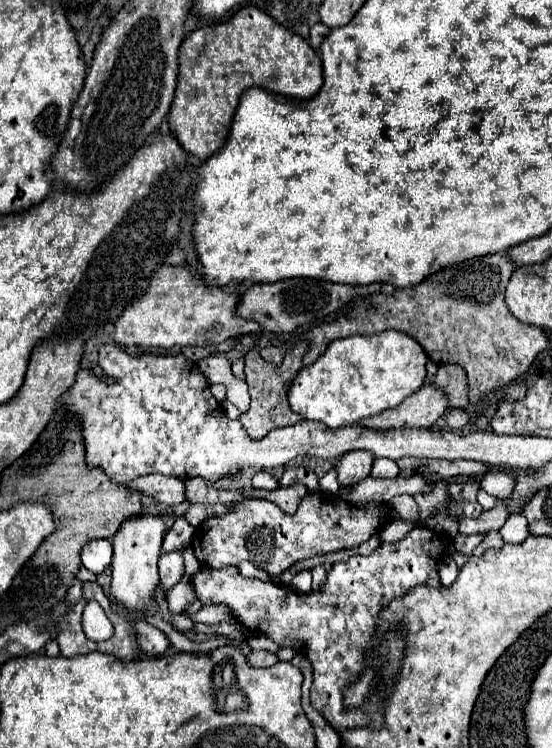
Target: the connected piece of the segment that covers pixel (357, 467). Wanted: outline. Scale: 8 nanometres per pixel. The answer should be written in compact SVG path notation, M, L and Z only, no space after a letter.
M348 452L344 454L338 464L336 464L336 472L338 472L338 484L342 488L346 486L354 486L356 482L364 480L370 476L370 468L372 468L374 458L368 452Z

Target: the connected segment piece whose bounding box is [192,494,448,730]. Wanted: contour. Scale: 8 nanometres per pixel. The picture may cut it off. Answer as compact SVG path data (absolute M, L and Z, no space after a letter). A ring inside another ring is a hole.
M396 496L388 502L396 510L396 520L410 522L412 530L398 542L382 542L370 556L352 556L346 562L338 562L328 572L324 592L296 594L290 586L276 586L258 578L244 578L236 566L220 570L200 568L192 576L192 586L202 604L226 604L232 608L236 618L250 630L260 630L280 646L300 644L304 654L310 658L314 668L314 682L310 688L310 702L334 730L352 728L376 728L384 726L384 688L392 686L398 678L400 662L404 660L406 634L392 630L380 638L380 654L384 666L380 666L380 694L372 694L358 708L346 708L344 688L348 688L360 672L366 668L368 652L376 650L378 644L378 622L380 612L388 608L394 598L404 596L414 586L440 588L438 566L448 550L448 542L434 542L434 532L420 526L420 510L412 496Z

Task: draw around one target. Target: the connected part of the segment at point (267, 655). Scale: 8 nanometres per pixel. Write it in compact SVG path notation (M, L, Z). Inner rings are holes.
M266 650L250 652L248 654L248 664L250 666L256 666L256 668L268 668L268 666L272 666L276 662L278 662L278 656L272 654L272 652L266 652Z

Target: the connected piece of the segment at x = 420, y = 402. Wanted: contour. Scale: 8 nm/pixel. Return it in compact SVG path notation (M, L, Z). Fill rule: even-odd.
M424 384L418 392L408 396L400 406L384 410L370 418L362 418L358 424L374 430L402 428L402 426L432 428L436 420L446 412L446 408L448 404L444 394L436 386Z

